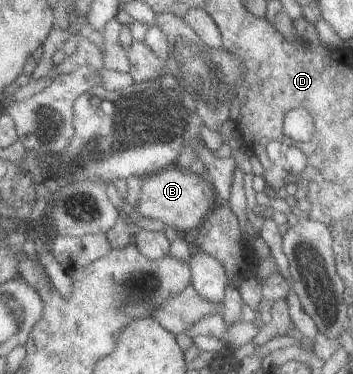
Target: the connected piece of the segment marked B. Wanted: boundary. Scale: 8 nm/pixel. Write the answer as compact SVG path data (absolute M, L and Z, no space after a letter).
M175 166L163 168L151 175L144 176L140 183L140 194L133 207L141 217L159 219L165 226L171 226L179 234L184 234L201 223L209 210L219 201L205 173L193 174Z

